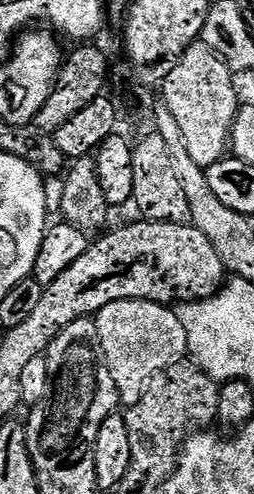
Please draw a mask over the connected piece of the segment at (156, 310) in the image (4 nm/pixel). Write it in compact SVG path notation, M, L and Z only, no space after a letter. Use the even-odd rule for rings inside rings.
M140 298L117 300L98 310L93 315L93 322L95 338L103 353L102 365L116 381L119 400L124 407L133 407L141 400L148 378L188 357L187 330L183 319L162 302L146 302Z

